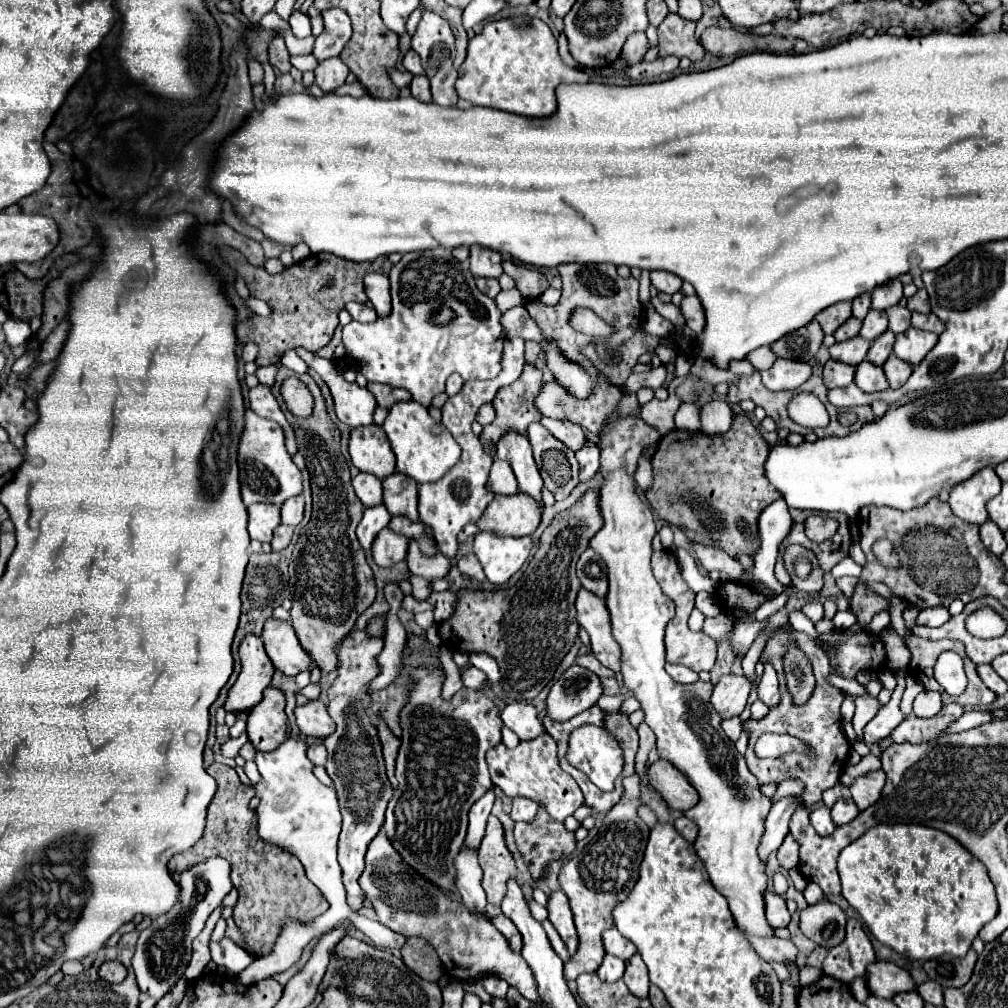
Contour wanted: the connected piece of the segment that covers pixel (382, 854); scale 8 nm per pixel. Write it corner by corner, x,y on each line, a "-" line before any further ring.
380,831
368,847
366,869
360,877
360,887
372,901
380,923
404,937
424,937
436,949
450,977
456,977
458,981
472,981
484,973
496,973
510,987
516,987
528,1001
542,1005
542,999
536,991
536,979
528,963
524,963
520,953
510,949
506,937
490,923
490,919
472,919
462,903
452,901
438,887
432,887
414,875
414,871
396,853
390,839
384,837
384,831

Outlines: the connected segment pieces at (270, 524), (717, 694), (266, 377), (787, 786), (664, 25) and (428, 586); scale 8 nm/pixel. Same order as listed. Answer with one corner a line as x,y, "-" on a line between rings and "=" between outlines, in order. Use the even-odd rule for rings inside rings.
254,503
248,507
248,533
252,539
266,543
272,539
274,529
280,525
280,507
=
722,675
712,693
712,705
720,713
722,719
738,717
748,701
752,683
746,677
738,675
=
272,365
272,367
258,367
258,371
256,371
258,381
260,381
262,385
272,387
272,385
274,385
274,379
276,379
276,369
278,369
278,365
=
784,780
776,790
776,793
771,798
772,803
780,800
782,797
789,795
801,795
804,790
804,784
800,780
=
668,15
660,25
658,25
658,55
674,55
678,59
688,57
690,61
698,61
704,57
702,45
694,37
696,23
686,23
686,19
678,19
678,15
=
414,575
410,581
412,581
412,595
414,595
416,599
428,599
428,597
430,597
430,593
432,593
432,583
430,583
428,579

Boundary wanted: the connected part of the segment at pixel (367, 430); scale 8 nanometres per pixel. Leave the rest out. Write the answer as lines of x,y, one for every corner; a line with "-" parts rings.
378,425
356,427
350,431
348,451
352,463
364,473
394,473
396,455
384,435
384,429

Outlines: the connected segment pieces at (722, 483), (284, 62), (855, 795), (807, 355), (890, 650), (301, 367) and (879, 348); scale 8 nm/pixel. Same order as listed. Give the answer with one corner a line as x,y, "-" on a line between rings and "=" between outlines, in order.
742,413
734,415
732,429
724,435
702,435
688,431
670,431
658,441
656,455
652,457
654,487
646,493
654,511
668,523
686,529
686,535
698,543
714,545
724,549
728,555
736,557
740,553
752,555
758,549
758,515
764,507
780,499
782,495
764,477
764,461
768,457
770,445
752,425
752,421
=
276,35
270,43
268,43
268,61
274,69
282,71
282,73
288,73
292,69
290,65
290,53
284,45
284,37
=
882,769
878,771
870,771
862,777
858,777
852,787
850,787
850,793
852,793
852,799
854,803
858,805
860,811
864,811
866,807
874,805
880,797
880,791
884,787
884,781
886,781
886,775
=
812,321
806,327
798,329
798,331
792,331
788,335
784,335
782,339
778,339
772,345
772,351
778,357
796,359
796,361
810,361
818,353
818,347
822,345
822,339
824,339
822,327
816,321
=
892,631
888,633
884,639
884,645
886,645
886,653
888,653
888,661
886,665
890,669
906,669
908,663
910,663
910,651
908,647
904,645
904,641
=
286,351
286,353
280,357
280,363
282,363
284,367
292,369
292,371
294,371
294,373
298,373
298,375
302,375
302,373
306,373
306,371
308,371
306,363
296,355
296,351
=
886,331
878,339
872,341
868,349
868,361
874,365
882,365
890,355
892,355
892,345
894,345
894,333

